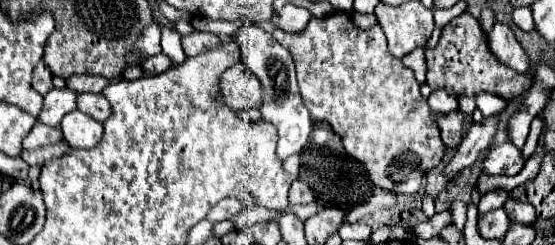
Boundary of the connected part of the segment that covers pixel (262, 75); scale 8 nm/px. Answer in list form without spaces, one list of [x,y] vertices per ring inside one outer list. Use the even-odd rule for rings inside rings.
[[[255,24],[241,26],[233,38],[241,48],[241,56],[243,56],[245,66],[261,82],[263,102],[261,102],[259,112],[261,112],[263,120],[271,122],[279,132],[277,154],[283,158],[283,156],[291,156],[291,154],[301,152],[301,148],[305,146],[305,142],[313,130],[313,120],[311,120],[307,106],[301,100],[297,78],[295,78],[295,64],[291,60],[291,54],[271,34],[267,34],[265,30],[261,30]]]

